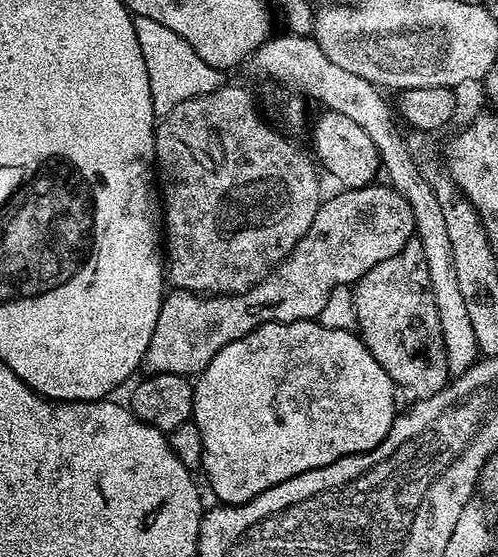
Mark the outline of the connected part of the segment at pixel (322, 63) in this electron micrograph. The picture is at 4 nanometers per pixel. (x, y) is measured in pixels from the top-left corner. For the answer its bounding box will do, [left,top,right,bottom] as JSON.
[252,32,481,377]

